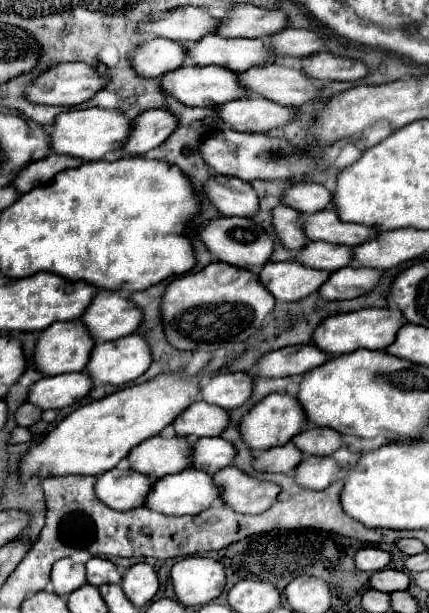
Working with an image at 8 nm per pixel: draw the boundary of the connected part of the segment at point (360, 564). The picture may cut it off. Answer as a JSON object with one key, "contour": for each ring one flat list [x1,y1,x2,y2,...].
{"contour":[[360,548,354,556,356,568,366,570,366,572,378,572,386,568,388,562,390,562,390,554,378,548]]}

